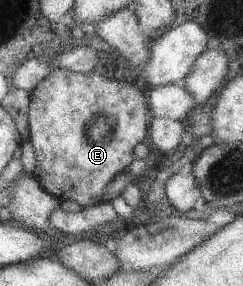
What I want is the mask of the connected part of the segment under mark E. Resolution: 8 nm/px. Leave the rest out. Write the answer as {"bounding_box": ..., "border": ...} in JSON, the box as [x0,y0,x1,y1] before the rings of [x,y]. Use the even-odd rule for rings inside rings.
{"bounding_box":[27,68,152,208],"border":[[[54,68],[30,91],[27,109],[27,141],[32,145],[36,158],[33,175],[40,187],[58,201],[72,200],[81,208],[100,202],[108,182],[132,161],[134,145],[146,142],[152,115],[144,93],[129,75],[123,81],[117,81],[102,77],[94,71],[82,73]]]}

